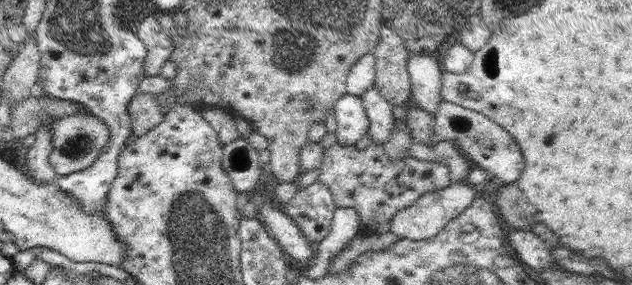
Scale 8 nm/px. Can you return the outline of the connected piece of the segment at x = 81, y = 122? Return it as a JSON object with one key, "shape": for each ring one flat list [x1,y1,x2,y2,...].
{"shape":[[76,111,55,120,52,128,52,152,49,156,50,164,61,175,67,175,85,168,90,168,98,158,102,148,110,140,110,131,102,119,94,116,90,111]]}

